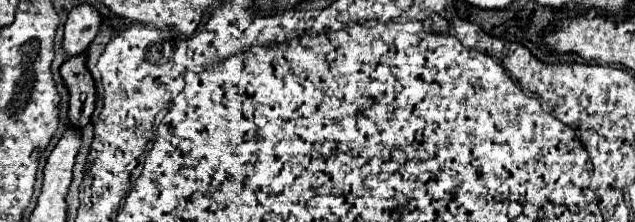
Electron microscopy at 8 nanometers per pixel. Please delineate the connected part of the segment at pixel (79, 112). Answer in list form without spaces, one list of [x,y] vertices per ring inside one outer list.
[[[85,54],[69,58],[61,66],[61,76],[65,88],[69,90],[69,126],[83,126],[89,124],[89,118],[95,110],[95,84],[85,68]]]

